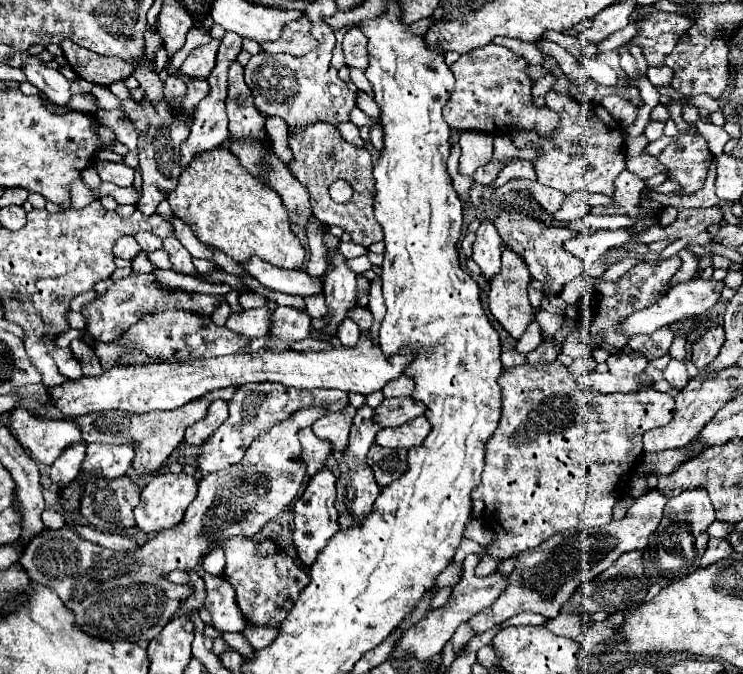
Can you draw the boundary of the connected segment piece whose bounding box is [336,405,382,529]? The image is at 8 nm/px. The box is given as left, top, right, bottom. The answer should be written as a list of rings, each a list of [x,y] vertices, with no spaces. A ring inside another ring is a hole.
[[[368,405],[360,407],[356,411],[356,417],[354,417],[354,425],[350,429],[350,441],[348,441],[348,449],[344,451],[344,465],[338,463],[338,471],[340,471],[340,479],[336,481],[336,487],[338,487],[338,497],[336,497],[336,509],[338,509],[338,523],[340,523],[340,529],[346,529],[350,527],[356,519],[364,517],[366,513],[372,511],[372,505],[376,501],[376,497],[380,495],[380,487],[376,485],[374,481],[374,475],[372,475],[372,469],[370,465],[366,463],[366,453],[370,449],[370,445],[374,443],[374,437],[376,433],[382,429],[378,423],[372,421],[374,417],[374,409],[370,409]]]

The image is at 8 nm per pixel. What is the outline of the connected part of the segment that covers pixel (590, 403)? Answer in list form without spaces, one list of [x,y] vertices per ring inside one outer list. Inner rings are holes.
[[[558,361],[544,365],[524,363],[522,367],[506,369],[500,377],[502,417],[492,439],[486,443],[482,483],[472,491],[472,499],[482,499],[486,505],[482,519],[492,531],[492,543],[484,549],[496,561],[532,549],[560,531],[578,525],[610,523],[618,493],[628,487],[636,459],[642,455],[642,435],[648,429],[670,423],[674,417],[674,397],[668,393],[638,389],[632,393],[596,395],[582,393],[576,381],[568,367]]]

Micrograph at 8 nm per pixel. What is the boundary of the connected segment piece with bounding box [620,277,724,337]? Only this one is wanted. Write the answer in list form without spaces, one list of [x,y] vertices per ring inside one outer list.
[[[692,277],[684,283],[678,283],[674,285],[666,295],[664,299],[660,299],[656,305],[648,307],[648,309],[642,309],[638,313],[632,313],[630,319],[624,321],[624,325],[620,327],[620,331],[624,331],[624,335],[632,337],[632,335],[650,335],[654,333],[656,329],[664,327],[664,325],[670,325],[672,321],[678,321],[678,319],[684,319],[684,317],[698,317],[698,315],[704,315],[710,307],[716,305],[716,301],[720,299],[720,291],[724,289],[724,281],[716,281],[716,279],[702,279],[702,277]]]

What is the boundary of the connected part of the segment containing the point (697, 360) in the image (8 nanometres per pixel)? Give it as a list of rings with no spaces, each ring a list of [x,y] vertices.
[[[720,325],[708,329],[706,335],[692,347],[692,363],[698,369],[704,369],[718,355],[722,343],[724,343],[724,329]]]

